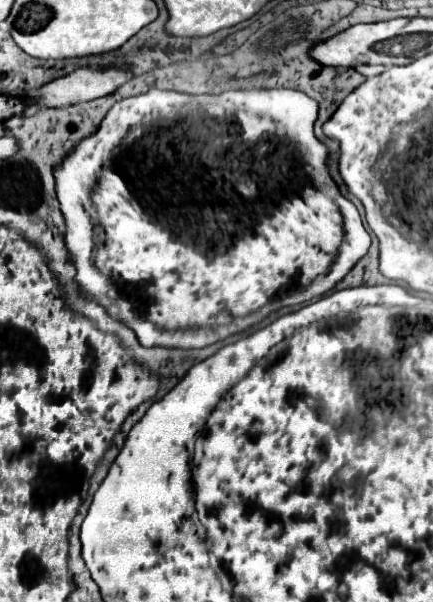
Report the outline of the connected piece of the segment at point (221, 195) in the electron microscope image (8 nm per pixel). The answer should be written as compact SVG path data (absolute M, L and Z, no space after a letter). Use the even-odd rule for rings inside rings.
M149 89L149 91L147 91L147 93L141 93L141 95L135 95L135 97L127 97L127 99L121 99L121 101L117 101L117 103L115 103L115 105L113 105L113 107L111 107L111 109L109 109L109 115L107 115L107 117L105 117L105 121L101 121L101 123L99 123L99 129L97 129L97 131L95 131L95 133L93 133L93 135L91 135L91 137L85 137L85 139L81 139L81 141L77 141L77 143L75 143L75 147L73 147L73 149L71 149L71 151L69 151L69 153L67 153L67 155L65 155L65 157L63 157L63 159L61 159L61 161L59 161L59 163L57 163L57 165L55 165L55 167L53 167L53 177L55 177L55 191L57 191L57 199L59 199L59 207L61 207L61 213L63 213L63 217L65 217L65 247L67 247L67 253L69 253L69 261L71 261L71 263L73 263L73 267L75 267L75 271L77 271L77 275L75 275L75 278L74 278L74 280L75 280L75 283L77 283L77 285L79 285L79 289L81 289L81 291L82 291L82 292L83 292L83 297L85 297L85 299L92 299L92 300L95 300L95 301L96 301L96 302L97 302L97 303L99 303L99 304L100 304L100 305L105 305L105 309L107 309L107 313L111 313L111 317L115 317L115 319L119 319L119 321L123 321L123 323L127 323L127 327L129 327L129 329L131 329L131 331L135 331L135 335L137 335L137 339L139 339L139 343L141 343L141 345L143 345L143 347L175 347L175 339L173 339L173 337L175 337L175 333L173 333L173 331L161 331L161 329L195 329L195 327L219 327L219 325L225 325L225 323L231 323L231 321L233 321L233 319L235 319L235 317L245 317L245 315L247 315L247 313L253 313L253 311L259 311L259 309L261 309L261 307L265 307L265 305L267 305L267 301L269 301L269 299L271 299L271 297L275 297L275 295L277 295L277 297L281 297L281 299L283 299L283 301L271 301L271 311L277 311L277 309L281 309L281 307L285 307L285 297L289 297L289 295L295 295L295 293L299 293L299 291L303 291L303 289L307 289L307 287L309 287L309 285L311 285L311 283L313 283L313 281L315 281L315 279L319 279L319 277L321 277L321 275L325 275L325 273L327 273L327 271L329 271L329 269L331 269L331 267L333 267L333 263L335 263L335 269L331 269L331 273L327 273L327 277L323 277L323 281L315 281L315 285L311 285L311 289L307 289L307 293L299 293L299 297L295 297L295 305L299 305L299 303L305 303L305 301L309 301L309 299L313 299L313 297L319 297L319 295L323 295L323 293L327 293L327 291L329 291L329 289L333 289L333 287L335 287L335 285L337 285L337 283L339 283L339 281L341 281L341 279L343 279L343 277L345 277L345 275L347 275L347 273L349 273L349 271L351 271L351 269L353 269L353 267L355 267L355 263L357 263L357 261L359 261L359 259L361 259L361 257L363 257L363 255L365 255L365 253L367 253L367 251L369 251L369 245L371 245L371 237L369 237L369 233L367 233L367 231L365 231L365 227L363 227L363 225L361 225L361 217L359 217L359 213L357 213L357 209L355 209L355 207L353 207L353 205L351 205L351 201L347 201L347 199L343 199L343 197L335 197L335 201L333 201L333 199L331 199L331 197L329 197L329 193L327 193L327 191L323 191L323 189L319 189L319 187L317 187L317 183L315 183L315 169L323 169L323 171L329 171L329 169L327 169L327 155L329 155L329 149L327 149L327 147L325 147L325 145L323 145L323 143L321 143L321 141L319 141L319 139L317 139L317 137L315 137L315 131L313 131L313 125L315 125L315 121L317 121L317 111L319 111L319 105L317 105L317 103L315 103L315 101L313 101L313 99L311 99L311 97L307 97L307 95L305 95L305 93L301 93L301 91L295 91L295 89L249 89L249 91L239 91L239 97L241 97L241 103L243 103L243 107L247 107L247 109L249 109L249 111L253 111L253 113L257 113L257 115L265 115L265 117L271 117L271 119L273 119L273 121L275 121L275 123L277 123L277 127L279 127L279 129L277 129L277 127L271 127L271 129L265 129L265 131L263 131L263 133L261 133L261 135L259 135L259 137L257 137L257 139L255 139L255 141L249 141L249 143L245 143L245 145L241 145L241 137L239 137L239 135L237 135L237 129L233 129L233 127L235 127L235 125L237 125L237 121L233 121L233 119L237 119L237 117L235 117L235 115L237 115L237 111L233 111L233 107L235 107L235 105L227 105L227 107L223 107L223 109L221 109L221 111L205 111L205 109L201 109L201 107L197 107L197 105L198 105L198 103L205 103L205 101L211 101L211 99L215 99L215 97L211 97L211 95L201 95L201 97L193 97L193 95L187 95L187 93L177 93L177 91L161 91L161 89ZM185 103L189 103L189 104L190 104L190 106L191 106L191 109L190 109L190 112L189 112L189 113L183 113L183 121L175 121L175 125L171 125L171 129L167 129L167 127L165 127L165 125L155 125L155 123L143 123L143 125L137 125L137 123L139 123L139 121L141 121L141 119L143 119L143 117L145 117L145 115L147 115L147 113L167 113L167 109L171 109L171 105L185 105ZM281 129L287 129L287 133L295 133L295 137L299 137L299 141L303 141L303 145L307 145L307 149L305 149L305 147L303 147L303 145L301 145L301 143L299 143L299 141L295 141L295 139L293 139L293 137L289 137L289 135L287 135L287 133L283 133L283 131L281 131ZM115 145L117 145L117 147L121 147L121 153L123 153L123 155L125 155L125 157L127 157L127 161L123 161L123 157L121 157L121 155L119 155L119 157L115 157L115 149L113 149L113 147L115 147ZM109 151L111 151L111 155L109 155L109 157L115 157L115 161L107 161L107 163L105 163L105 165L103 165L103 157L107 157L107 153L109 153ZM91 187L95 187L95 189L93 189L93 193L91 193L91 211L93 211L93 219L95 219L95 221L93 221L93 261L91 261L91 213L87 213L87 193L89 193L89 189L91 189ZM257 217L259 217L259 219L263 219L263 221L261 221L261 223L255 223L255 225L253 225L253 223L249 223L249 221L253 221L253 219L257 219ZM159 227L163 227L163 231L167 231L167 237L161 237L161 229L159 229Z

